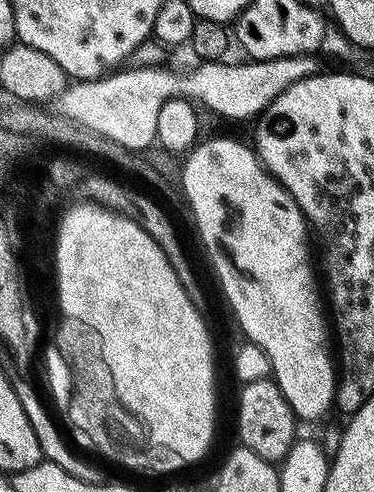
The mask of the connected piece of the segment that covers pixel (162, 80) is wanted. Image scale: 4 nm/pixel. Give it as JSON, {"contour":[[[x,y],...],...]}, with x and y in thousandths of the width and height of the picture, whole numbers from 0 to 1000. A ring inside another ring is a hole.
{"contour":[[[829,108],[824,112],[781,112],[754,120],[652,124],[655,128],[634,130],[612,130],[610,124],[543,124],[508,142],[460,142],[441,132],[425,136],[356,132],[348,134],[348,144],[316,140],[283,154],[270,154],[265,161],[193,167],[168,191],[152,195],[147,226],[150,232],[201,246],[209,258],[238,260],[350,307],[377,311],[388,307],[385,299],[412,297],[420,280],[417,256],[425,248],[425,226],[436,222],[441,207],[487,199],[527,213],[540,209],[553,224],[572,226],[575,232],[594,234],[602,242],[666,242],[666,246],[676,246],[701,226],[717,222],[725,205],[735,205],[746,197],[746,189],[757,189],[778,173],[789,173],[821,157],[850,150],[848,118],[845,110]]]}

